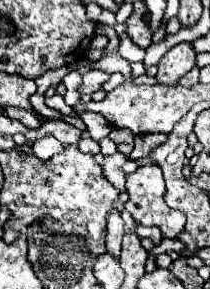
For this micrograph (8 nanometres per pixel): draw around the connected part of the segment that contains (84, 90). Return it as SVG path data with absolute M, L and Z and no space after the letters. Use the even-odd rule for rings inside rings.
M88 71L82 75L82 85L80 85L80 93L82 95L92 95L94 91L98 91L102 87L102 83L108 79L110 75L104 71Z

